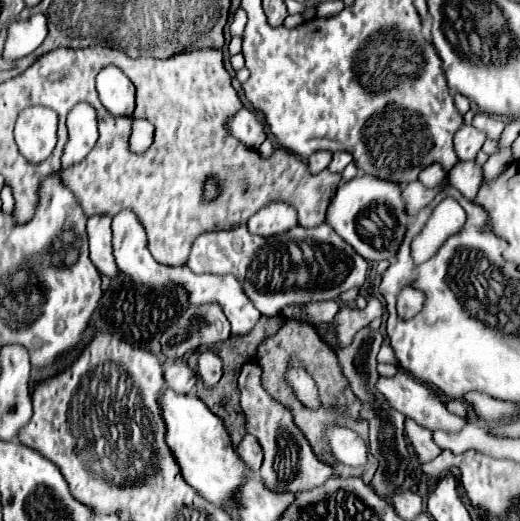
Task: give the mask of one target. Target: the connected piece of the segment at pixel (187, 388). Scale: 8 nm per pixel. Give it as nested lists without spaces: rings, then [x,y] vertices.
[[[174,361],[174,363],[166,365],[164,367],[164,377],[166,377],[168,387],[172,391],[176,391],[176,393],[188,395],[188,393],[194,391],[196,375],[194,375],[194,371],[184,361]]]

